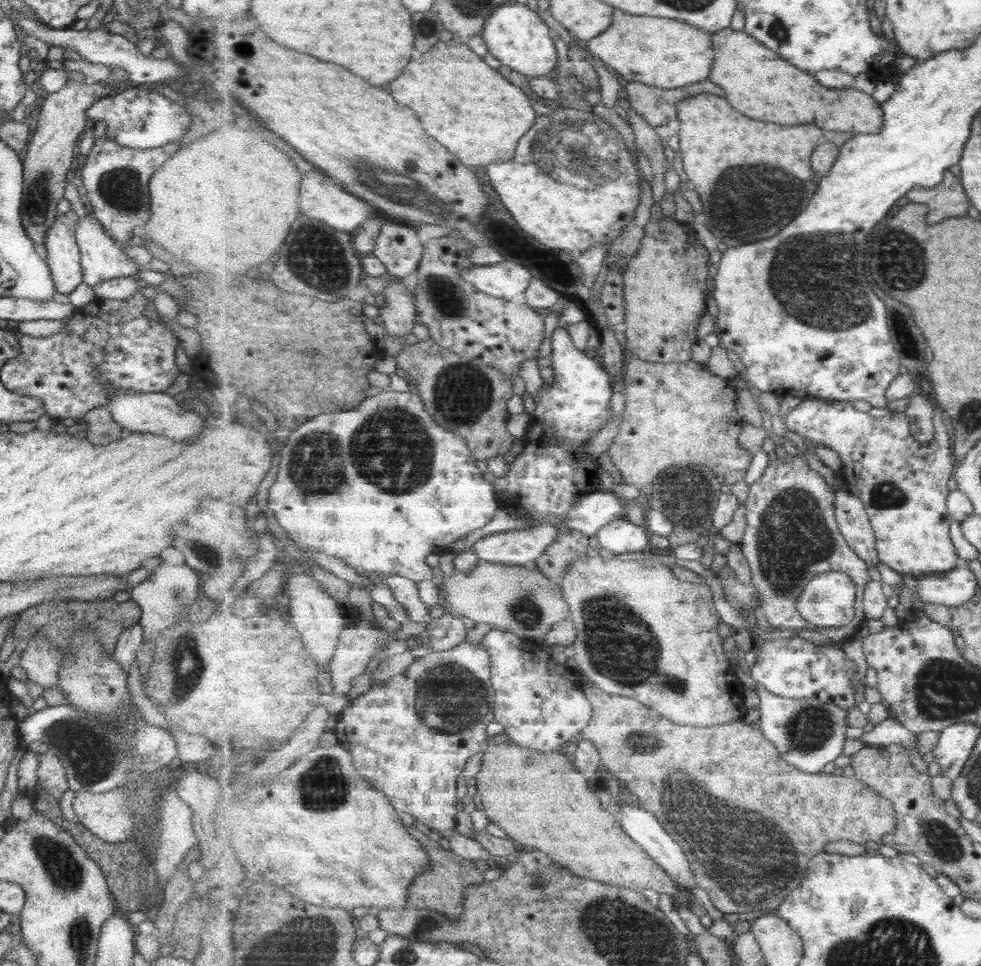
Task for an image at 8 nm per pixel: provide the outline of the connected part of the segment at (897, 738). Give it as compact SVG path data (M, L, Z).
M893 715L873 726L870 731L863 732L861 739L869 745L885 747L888 744L900 744L904 747L904 752L912 748L917 752L918 735L905 728Z

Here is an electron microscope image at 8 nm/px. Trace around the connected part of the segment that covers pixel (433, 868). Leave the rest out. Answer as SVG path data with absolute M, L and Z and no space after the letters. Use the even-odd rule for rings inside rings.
M417 825L407 826L408 831L424 846L428 852L430 866L428 870L420 872L412 887L410 888L407 900L412 908L429 909L443 913L451 921L459 920L464 912L465 889L472 884L481 884L484 881L483 872L477 869L473 860L459 856L455 851L442 848L437 841L431 840L423 834Z

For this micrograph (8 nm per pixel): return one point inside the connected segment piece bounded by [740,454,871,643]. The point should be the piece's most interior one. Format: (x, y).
(792, 534)

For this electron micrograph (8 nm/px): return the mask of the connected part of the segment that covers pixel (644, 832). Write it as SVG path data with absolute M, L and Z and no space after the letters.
M622 802L620 812L616 815L623 828L632 836L635 842L638 842L642 849L651 855L653 860L658 861L659 866L665 868L675 880L678 880L679 884L682 884L687 890L696 886L696 876L693 872L691 863L685 854L682 846L675 844L675 839L671 838L663 826L659 824L659 820L655 818L655 814L651 814L648 810L645 810L638 804L638 807L633 807L627 803Z

